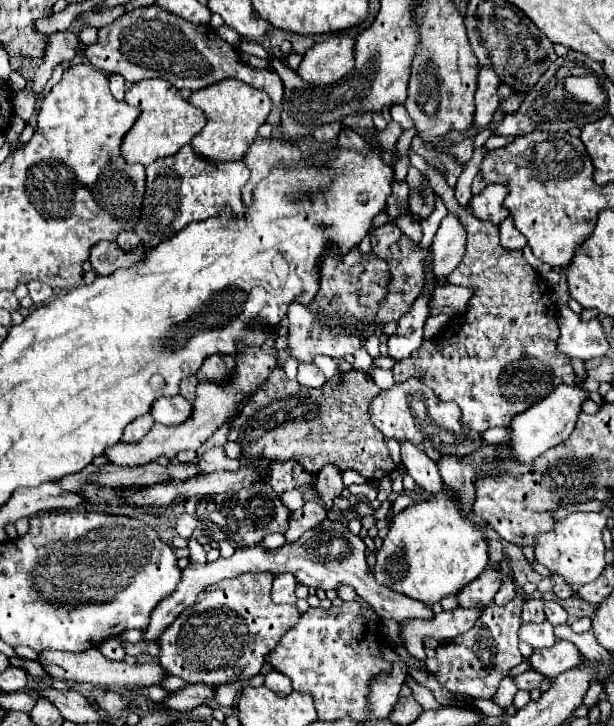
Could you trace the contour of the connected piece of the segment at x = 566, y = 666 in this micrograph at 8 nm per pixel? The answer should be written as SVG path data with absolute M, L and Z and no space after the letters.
M556 640L556 644L552 648L534 650L534 654L530 656L532 670L536 670L548 678L556 678L558 674L578 666L582 660L584 660L582 652L570 640Z

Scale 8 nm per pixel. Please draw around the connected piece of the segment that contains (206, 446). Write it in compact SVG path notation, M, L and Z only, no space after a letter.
M228 424L226 426L222 426L220 430L216 430L214 432L214 436L210 436L196 452L198 452L198 456L202 456L206 450L210 450L210 448L214 448L214 446L224 446L226 442L228 442L228 438L226 438L226 434L228 434Z

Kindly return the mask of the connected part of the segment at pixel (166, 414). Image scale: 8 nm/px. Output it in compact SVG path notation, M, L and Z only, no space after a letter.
M176 394L176 396L158 398L152 404L150 414L152 414L154 422L174 426L174 424L182 424L190 416L190 410L192 410L192 404L186 402L180 394Z

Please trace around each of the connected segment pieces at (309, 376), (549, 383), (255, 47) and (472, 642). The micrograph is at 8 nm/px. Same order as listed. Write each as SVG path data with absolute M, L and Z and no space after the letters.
M310 362L310 364L298 366L298 382L306 388L320 388L326 382L326 378L320 372L320 368L314 362Z
M408 150L407 155L410 163L415 166L431 185L434 193L446 204L448 212L454 214L460 224L464 226L468 240L466 240L466 254L460 262L460 266L450 274L448 282L456 286L466 286L474 290L474 296L470 298L466 312L452 318L450 324L446 326L446 332L432 338L424 340L422 346L406 358L406 362L396 362L392 372L394 372L394 382L402 384L410 378L422 380L428 388L434 390L434 394L444 400L444 402L456 402L460 406L460 422L468 430L474 432L486 432L488 428L494 426L510 426L512 418L516 414L522 414L546 394L550 394L558 384L574 384L576 374L572 370L570 358L564 354L558 354L556 340L558 340L558 324L556 324L556 304L550 300L550 286L546 280L532 270L532 266L522 258L522 250L502 250L498 244L498 228L490 222L482 222L470 214L468 208L458 206L454 198L454 190L448 186L443 176L431 168L426 161L416 152Z
M242 38L239 51L259 58L269 57L268 52L260 44L255 41L248 41L245 38Z
M514 598L506 606L490 604L484 608L474 628L460 634L446 646L436 648L436 656L426 660L428 672L436 676L440 686L454 694L462 694L466 698L492 700L500 680L522 662L522 654L518 650L518 626L522 614L522 598Z

